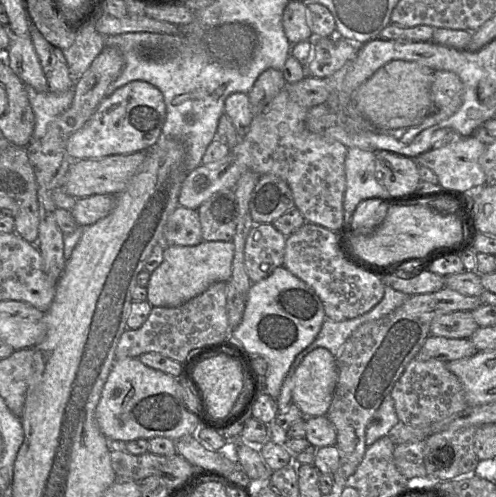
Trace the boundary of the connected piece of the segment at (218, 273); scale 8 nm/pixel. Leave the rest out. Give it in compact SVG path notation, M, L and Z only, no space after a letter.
M202 241L196 246L167 245L163 261L150 275L147 301L152 307L177 307L203 293L215 282L228 282L232 275L232 241Z

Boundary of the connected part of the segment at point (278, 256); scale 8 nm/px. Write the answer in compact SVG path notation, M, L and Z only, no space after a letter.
M272 223L255 224L252 227L244 249L244 265L252 284L267 278L275 268L283 266L285 245L286 237Z

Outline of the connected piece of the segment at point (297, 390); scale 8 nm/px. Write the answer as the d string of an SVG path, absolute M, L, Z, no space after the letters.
M318 347L308 353L294 373L292 403L303 413L304 417L326 415L336 388L338 379L337 360L326 348Z

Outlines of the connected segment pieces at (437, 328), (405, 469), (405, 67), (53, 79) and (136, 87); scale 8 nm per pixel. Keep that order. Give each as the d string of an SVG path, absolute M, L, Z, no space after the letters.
M454 311L435 317L430 325L430 335L470 339L478 327L471 311Z
M425 441L406 442L394 448L394 463L405 478L428 478L424 465L424 449Z
M390 61L355 91L355 104L376 127L395 129L417 126L431 113L433 74L434 70L417 62Z
M30 21L30 37L48 81L48 90L55 93L74 88L73 77L61 49L49 43Z
M143 80L131 81L128 84L116 89L110 96L105 96L96 111L90 119L76 132L74 132L67 141L66 150L73 161L82 159L102 158L110 155L129 154L133 152L146 151L153 147L161 137L162 128L166 119L166 104L161 91L149 82Z

